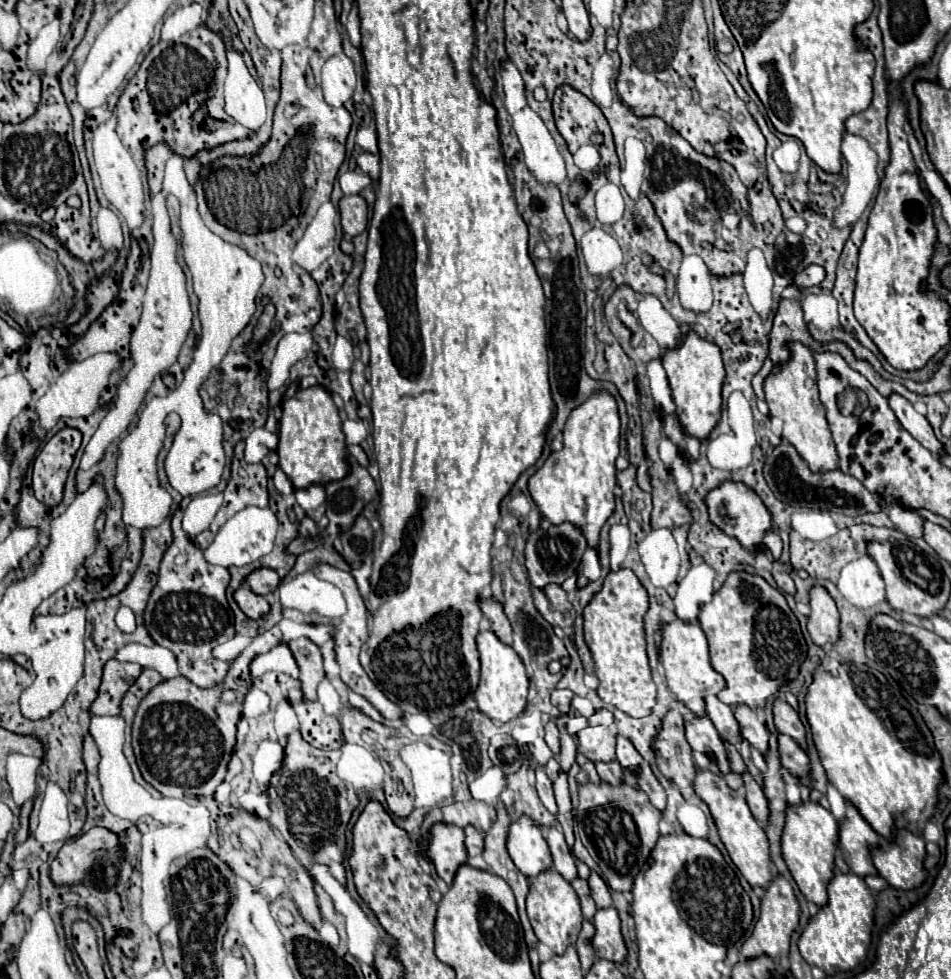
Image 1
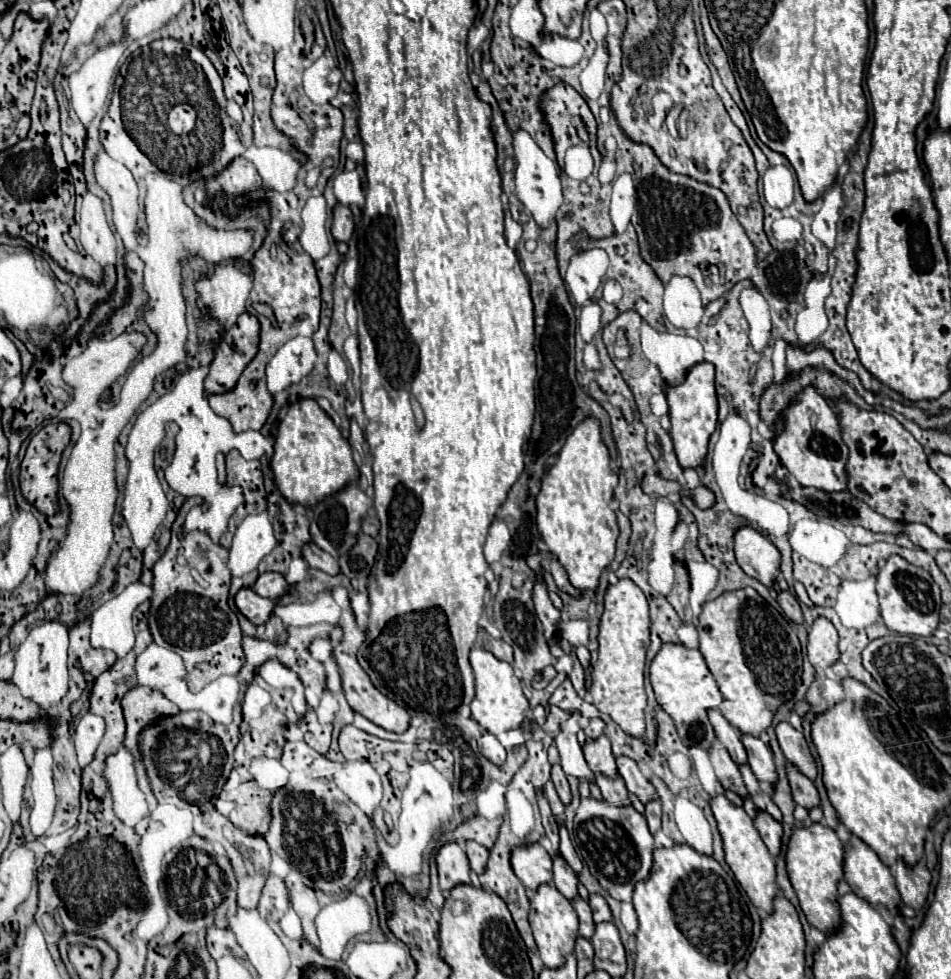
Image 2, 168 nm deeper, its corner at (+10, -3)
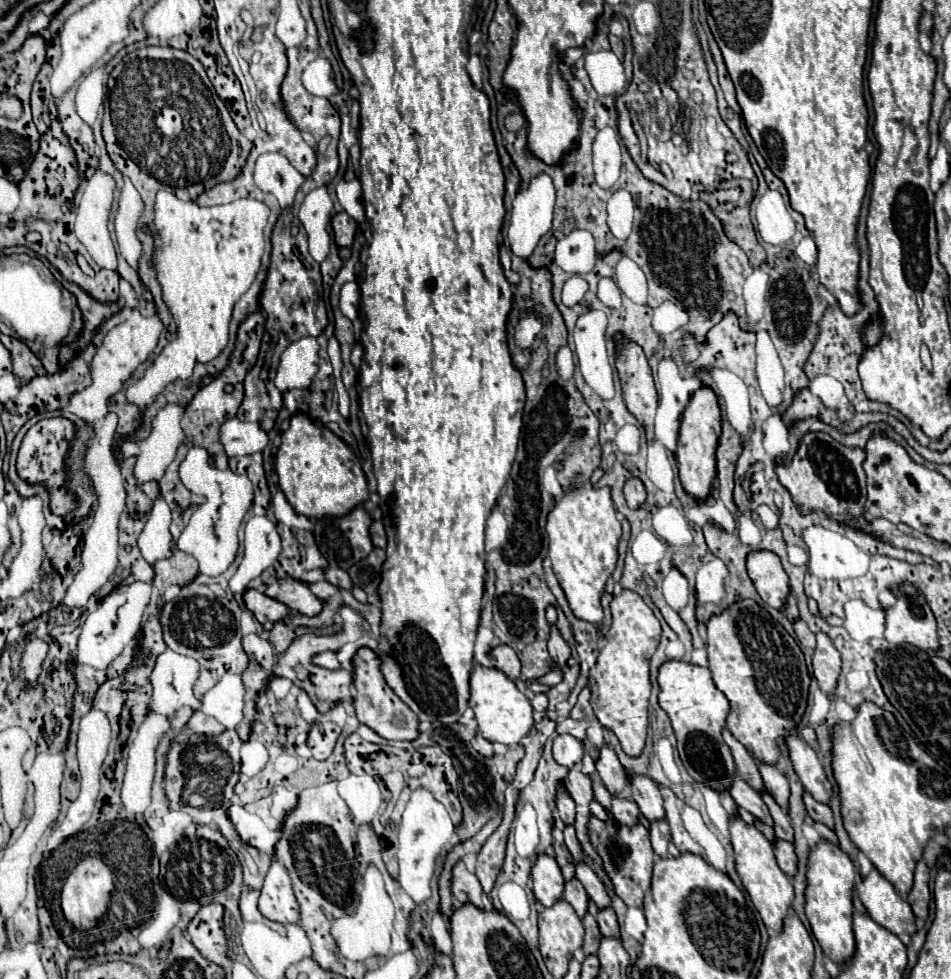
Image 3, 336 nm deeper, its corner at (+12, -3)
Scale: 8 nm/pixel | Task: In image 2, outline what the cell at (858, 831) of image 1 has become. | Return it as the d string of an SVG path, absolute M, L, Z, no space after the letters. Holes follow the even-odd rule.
M850 834L844 852L844 880L850 884L854 894L870 904L880 902L892 912L898 912L896 906L900 896L894 886L892 872L878 854L854 834Z

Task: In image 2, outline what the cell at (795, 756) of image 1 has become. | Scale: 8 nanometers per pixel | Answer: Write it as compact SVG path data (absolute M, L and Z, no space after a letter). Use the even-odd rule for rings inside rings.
M786 764L790 788L792 788L792 800L804 808L814 808L818 806L818 792L812 784L810 778L806 778L796 766Z

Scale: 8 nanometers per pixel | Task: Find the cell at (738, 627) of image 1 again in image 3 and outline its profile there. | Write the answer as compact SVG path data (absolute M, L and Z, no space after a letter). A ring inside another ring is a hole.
M740 600L720 616L712 616L706 628L708 628L708 660L712 678L716 688L724 692L724 696L730 700L732 706L726 726L732 732L732 736L746 746L746 750L754 756L754 760L774 766L780 758L778 738L798 728L808 704L810 674L804 662L804 654L798 642L762 606L758 606L752 600Z

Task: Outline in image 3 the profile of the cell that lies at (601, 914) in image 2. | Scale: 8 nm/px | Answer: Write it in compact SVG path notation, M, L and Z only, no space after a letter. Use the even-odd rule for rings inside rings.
M612 908L600 910L598 916L596 916L596 922L600 926L602 936L606 936L606 938L620 938L620 926L618 926L618 920L616 920L616 912Z

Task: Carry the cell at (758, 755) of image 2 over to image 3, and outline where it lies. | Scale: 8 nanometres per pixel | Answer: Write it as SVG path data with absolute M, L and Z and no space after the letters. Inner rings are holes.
M758 764L760 774L764 778L766 784L766 792L772 794L772 798L778 802L778 806L782 810L788 808L788 796L790 796L790 786L788 786L788 778L776 768L776 766L768 766L768 764Z

